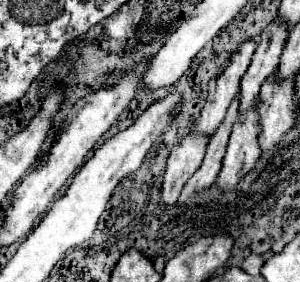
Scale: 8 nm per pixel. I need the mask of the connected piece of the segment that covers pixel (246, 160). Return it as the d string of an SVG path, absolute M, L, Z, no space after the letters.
M248 111L248 119L244 119L242 125L234 123L216 187L220 191L234 191L238 183L254 169L258 157L260 147L256 147L256 111Z

